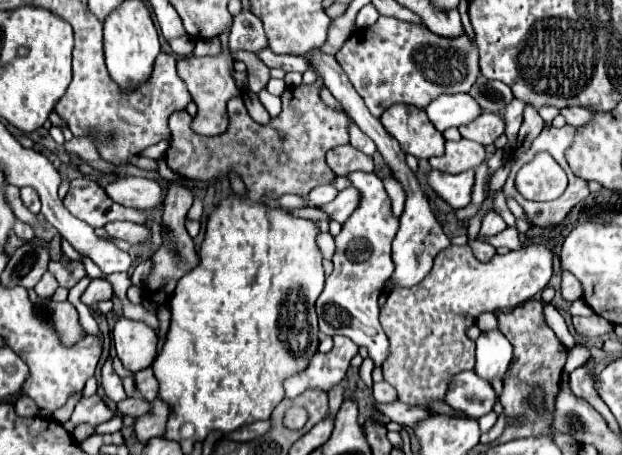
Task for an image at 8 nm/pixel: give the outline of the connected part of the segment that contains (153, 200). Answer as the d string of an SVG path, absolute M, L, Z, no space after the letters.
M116 177L104 187L104 191L112 201L142 211L158 209L164 201L160 185L144 177Z

